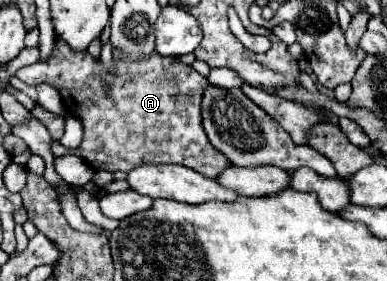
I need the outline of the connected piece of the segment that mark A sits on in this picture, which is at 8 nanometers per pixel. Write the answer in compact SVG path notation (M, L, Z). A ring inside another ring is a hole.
M73 51L73 63L71 57L65 57L67 53L53 53L47 62L36 62L17 71L16 76L29 83L29 85L41 85L47 83L55 87L63 99L73 101L71 111L75 117L83 121L85 137L79 149L65 148L59 141L51 141L51 151L54 157L73 154L83 157L93 169L97 171L131 171L141 165L161 165L161 163L179 163L189 169L195 169L207 177L219 177L227 167L231 167L231 161L225 159L225 155L205 139L205 131L201 125L201 99L203 99L203 85L207 87L207 79L193 71L189 65L175 63L169 57L161 57L159 53L153 53L143 63L131 63L115 61L117 75L105 73L99 59L93 59L89 53L75 53ZM111 89L111 95L105 91Z

